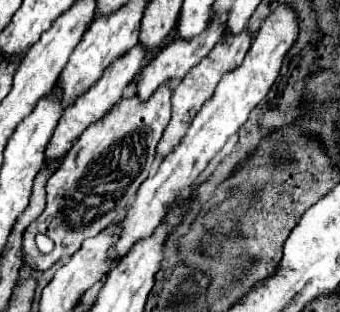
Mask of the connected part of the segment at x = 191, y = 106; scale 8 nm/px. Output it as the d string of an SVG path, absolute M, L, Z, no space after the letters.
M245 29L245 33L237 33L237 37L233 37L233 41L219 41L219 43L209 51L209 55L207 55L199 65L195 65L195 69L189 71L189 73L181 79L181 83L177 83L177 87L173 89L173 97L171 97L173 115L171 115L171 121L169 121L169 125L167 125L167 129L165 129L163 137L161 137L161 141L159 141L159 145L157 145L157 153L161 153L161 155L165 157L165 155L169 155L169 153L173 151L173 147L181 141L181 137L183 137L185 131L189 129L189 125L191 125L193 117L197 115L197 111L203 107L203 103L205 103L207 99L213 97L213 91L215 91L215 87L219 85L221 77L223 77L225 73L229 73L231 69L235 69L237 65L241 65L245 53L247 53L249 47L251 47L251 41L253 41L253 35L251 35L247 29Z

